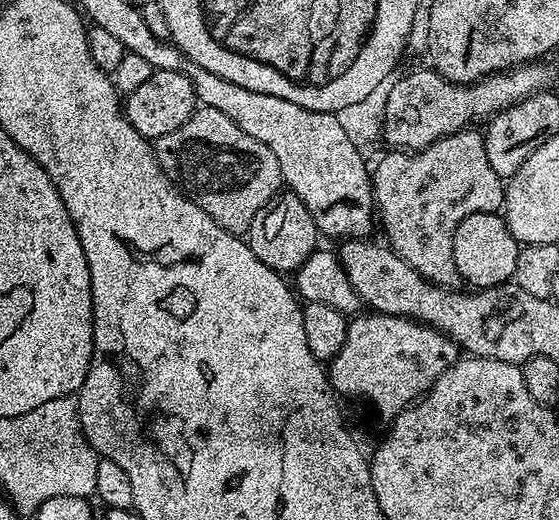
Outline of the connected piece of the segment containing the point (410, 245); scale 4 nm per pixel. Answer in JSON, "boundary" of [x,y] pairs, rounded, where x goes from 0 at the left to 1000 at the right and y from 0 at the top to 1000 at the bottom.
{"boundary":[[[834,246],[812,258],[778,269],[755,288],[730,290],[708,285],[694,290],[664,327],[667,344],[667,385],[673,410],[678,413],[678,435],[689,440],[687,463],[742,523],[750,523],[764,538],[787,550],[805,554],[819,548],[821,537],[810,490],[810,456],[814,438],[835,415],[871,408],[894,406],[903,394],[905,352],[878,323],[871,308],[868,260],[859,248]]]}

